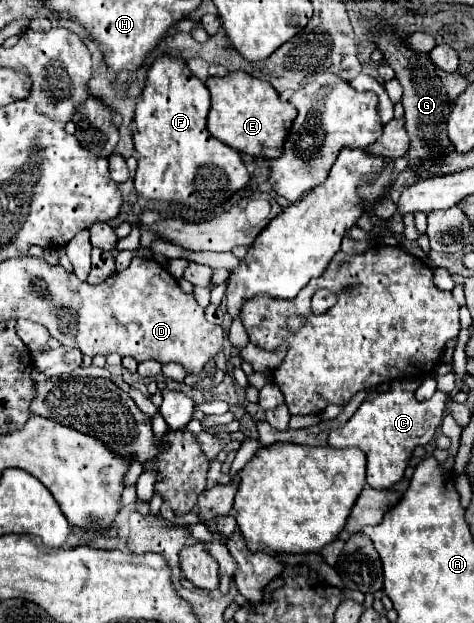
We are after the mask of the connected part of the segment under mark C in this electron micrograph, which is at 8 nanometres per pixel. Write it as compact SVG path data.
M395 379L389 391L367 393L355 415L343 427L329 433L329 447L359 447L365 451L367 485L373 489L393 487L403 477L413 449L417 445L427 445L443 419L443 409L449 395L437 389L433 399L419 403L415 399L415 391L420 384L420 379Z

